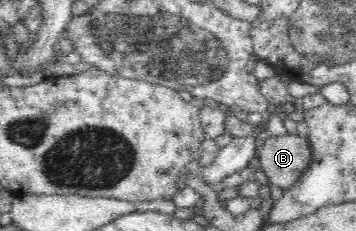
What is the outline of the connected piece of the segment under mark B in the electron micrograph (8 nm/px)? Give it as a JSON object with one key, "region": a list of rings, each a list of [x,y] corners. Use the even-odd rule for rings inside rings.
{"region":[[[278,133],[265,136],[258,147],[255,162],[267,175],[268,183],[280,189],[290,189],[312,159],[308,137]]]}

